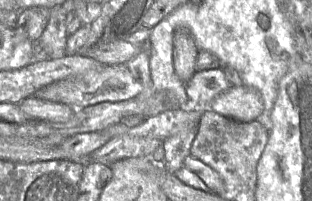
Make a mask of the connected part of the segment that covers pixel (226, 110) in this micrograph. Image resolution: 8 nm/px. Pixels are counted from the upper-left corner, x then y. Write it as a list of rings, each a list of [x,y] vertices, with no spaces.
[[[241,85],[230,86],[219,94],[207,107],[229,119],[249,122],[256,120],[263,112],[264,103],[260,93]]]

